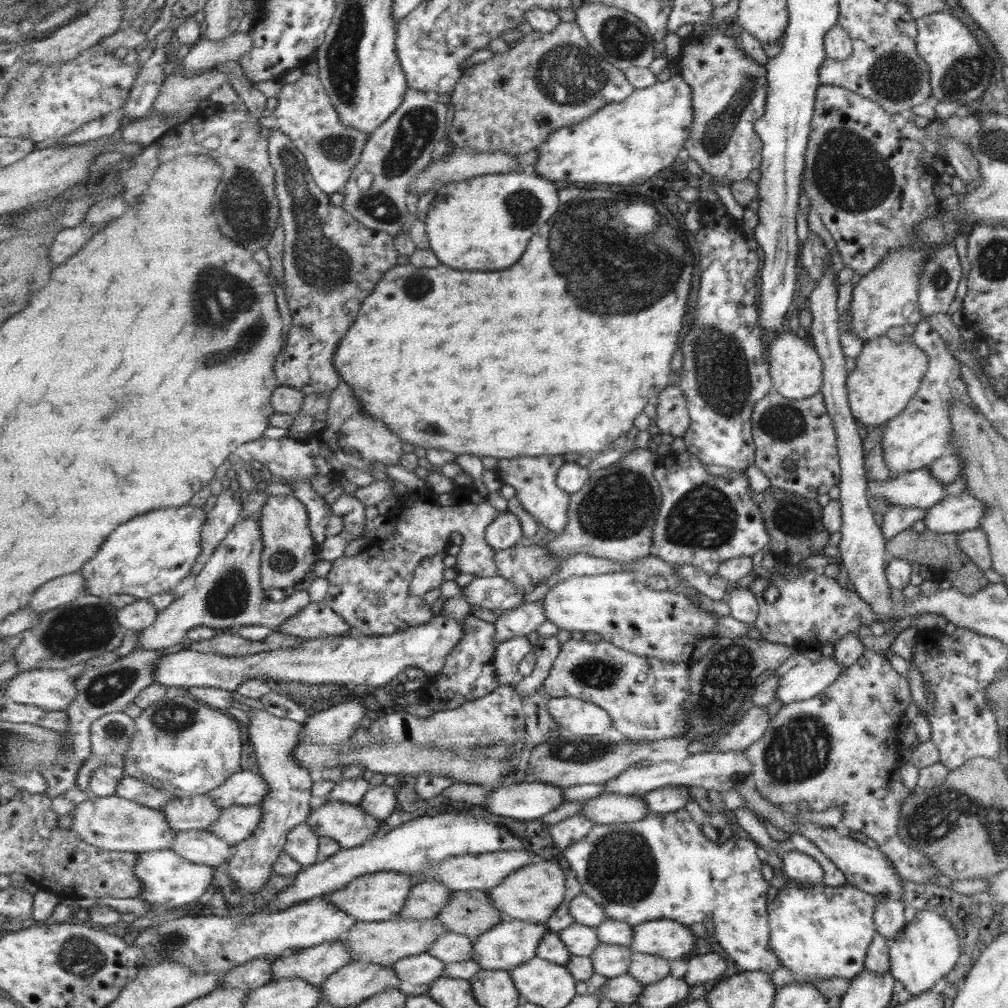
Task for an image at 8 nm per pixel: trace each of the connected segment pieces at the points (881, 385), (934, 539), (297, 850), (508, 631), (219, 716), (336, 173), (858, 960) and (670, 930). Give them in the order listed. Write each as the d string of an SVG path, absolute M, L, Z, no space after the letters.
M885 335L871 338L863 344L863 350L854 358L853 369L847 373L847 405L855 421L865 428L877 428L895 418L914 398L923 374L927 370L927 354L911 340L891 341Z
M907 528L885 542L885 549L888 558L895 558L906 561L913 567L926 565L936 572L940 579L949 580L951 587L957 592L969 596L975 594L977 590L987 586L987 579L983 578L981 569L977 566L957 547L958 534L937 534L925 530L923 532L914 532L912 528Z
M309 821L302 825L295 826L287 835L287 844L285 853L289 853L299 864L306 867L322 860L319 850L320 836L315 833Z
M543 599L525 602L517 608L504 610L496 619L498 644L511 638L525 636L547 622Z
M176 696L174 698L165 697L161 702L157 702L149 708L143 709L139 717L135 718L137 723L137 732L135 732L135 738L131 742L130 749L125 752L124 756L124 770L127 773L127 777L137 778L142 782L151 783L151 785L157 787L157 789L163 789L171 794L174 798L177 797L194 797L200 794L208 794L212 790L219 788L219 786L227 783L227 780L237 772L244 772L243 765L241 764L243 756L243 734L241 734L241 723L235 720L235 717L227 716L223 714L221 709L211 708L211 705L201 704L201 701L193 700L193 698L185 698L185 696Z
M303 74L295 83L282 85L277 98L278 105L271 115L261 118L261 125L265 129L279 128L291 138L307 159L313 178L325 193L331 195L342 191L362 161L372 134L343 123L318 74Z
M787 882L778 889L775 898L767 902L769 945L781 967L787 968L793 974L795 984L812 984L812 981L833 977L849 981L864 970L866 950L875 934L873 907L874 895L851 885L827 886L819 883L799 886Z
M659 919L635 925L631 951L649 953L665 959L689 958L694 938L691 928L682 922Z

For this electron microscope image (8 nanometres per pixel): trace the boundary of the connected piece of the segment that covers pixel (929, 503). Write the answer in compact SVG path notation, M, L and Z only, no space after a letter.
M925 468L897 474L883 482L866 482L869 498L886 500L891 507L929 509L946 498L945 483Z

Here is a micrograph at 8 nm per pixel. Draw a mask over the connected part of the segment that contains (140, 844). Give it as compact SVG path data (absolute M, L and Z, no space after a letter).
M92 795L91 800L79 804L71 812L73 822L71 829L79 833L85 842L95 845L97 849L112 852L131 851L136 853L167 850L173 846L180 831L171 827L167 815L161 809L149 808L139 802L120 796Z

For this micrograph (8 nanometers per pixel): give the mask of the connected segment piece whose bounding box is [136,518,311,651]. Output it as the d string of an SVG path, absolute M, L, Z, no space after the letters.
M242 518L213 552L201 573L196 576L193 588L161 611L154 625L137 631L136 648L163 650L188 639L192 629L209 626L217 630L233 631L243 626L267 626L273 631L297 616L311 598L305 590L295 590L293 596L273 602L265 596L262 586L262 555L265 551L263 530L258 518Z

